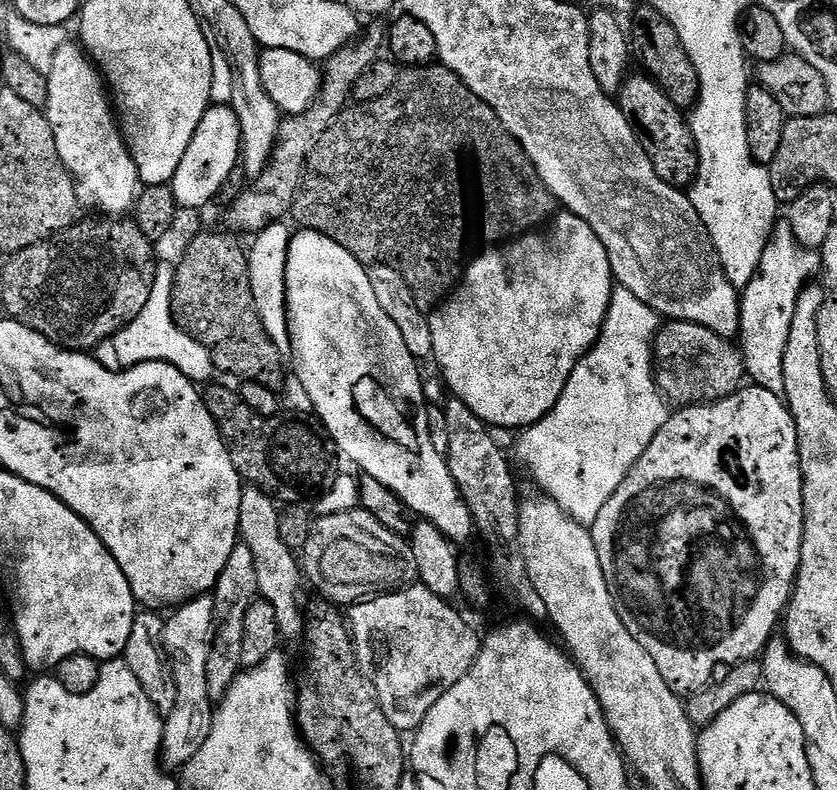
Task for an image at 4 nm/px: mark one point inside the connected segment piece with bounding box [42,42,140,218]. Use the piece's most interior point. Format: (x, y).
(90, 144)

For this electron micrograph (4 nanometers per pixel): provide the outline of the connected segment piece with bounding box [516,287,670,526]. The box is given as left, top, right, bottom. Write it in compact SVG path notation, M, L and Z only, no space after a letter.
M617 287L612 293L612 301L608 307L606 322L602 326L600 336L597 338L595 346L578 362L578 366L574 366L574 374L570 374L570 378L566 382L566 390L562 390L562 398L558 398L554 410L550 410L550 414L546 414L537 424L533 424L531 428L527 429L521 435L524 437L516 444L516 452L520 455L521 462L532 471L533 478L540 483L537 484L539 491L554 498L554 502L558 502L558 506L562 506L562 510L566 510L566 514L570 518L585 526L591 526L598 518L598 514L602 514L602 506L606 506L606 502L610 502L610 498L616 493L618 486L622 486L626 474L630 474L630 470L638 462L638 458L642 458L646 446L650 446L650 442L654 442L654 434L658 434L658 430L662 430L662 426L669 418L669 405L658 391L654 375L654 341L656 333L660 331L661 327L661 317L657 316L654 310L650 310L650 306L646 306L646 302L634 298L630 294L630 290Z

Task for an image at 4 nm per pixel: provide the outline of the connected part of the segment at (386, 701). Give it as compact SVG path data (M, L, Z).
M409 586L398 592L386 592L382 596L374 596L351 605L350 631L352 647L356 650L356 663L361 672L368 677L376 692L378 702L390 722L401 734L415 733L420 723L430 714L434 702L442 698L468 671L480 653L482 636L479 636L466 621L460 617L456 608L451 608L445 597L434 594L423 586Z

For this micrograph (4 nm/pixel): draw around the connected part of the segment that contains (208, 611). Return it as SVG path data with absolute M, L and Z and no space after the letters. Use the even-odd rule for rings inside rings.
M205 594L197 596L194 600L189 600L187 604L179 605L171 613L173 616L169 615L164 621L164 651L170 661L172 677L176 679L176 685L178 686L178 702L174 706L174 710L164 720L162 764L168 770L184 769L190 762L190 758L194 758L194 754L198 754L198 750L202 750L202 745L206 742L206 738L210 738L214 701L210 698L210 690L206 680L206 662L212 653L212 638L214 635L213 610L214 602L211 595Z

